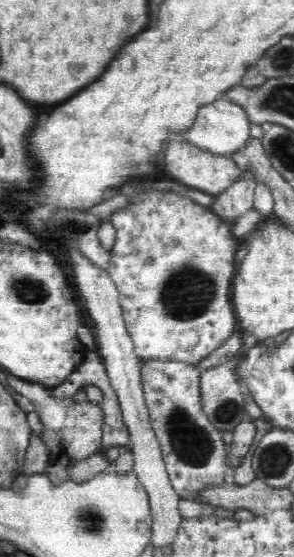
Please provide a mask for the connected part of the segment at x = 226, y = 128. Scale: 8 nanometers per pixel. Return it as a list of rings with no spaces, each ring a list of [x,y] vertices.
[[[220,97],[219,103],[215,107],[203,107],[203,111],[198,111],[198,117],[195,119],[195,129],[191,129],[191,135],[175,134],[175,141],[185,141],[196,145],[200,150],[208,151],[209,154],[220,155],[220,157],[229,157],[245,149],[247,142],[250,141],[251,120],[247,112],[236,103],[233,103],[225,97]]]

